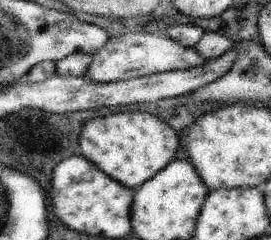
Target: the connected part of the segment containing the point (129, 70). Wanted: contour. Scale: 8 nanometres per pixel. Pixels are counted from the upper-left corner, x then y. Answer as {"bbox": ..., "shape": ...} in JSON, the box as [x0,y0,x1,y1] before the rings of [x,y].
{"bbox":[82,31,206,83],"shape":[[[120,31],[112,33],[105,46],[93,56],[89,68],[82,74],[82,77],[96,83],[112,83],[136,79],[142,75],[192,69],[204,65],[206,60],[193,47],[181,46],[165,34]]]}

